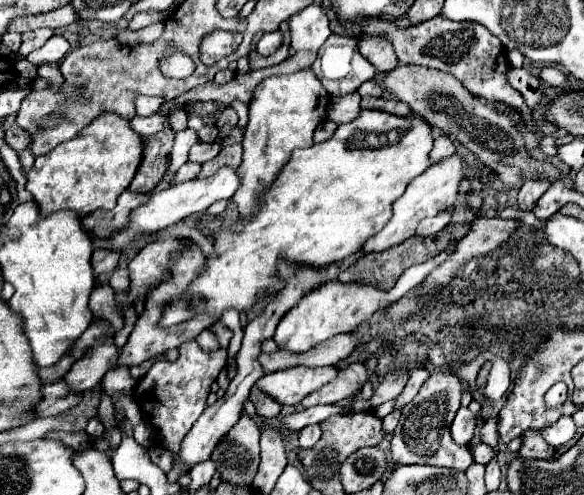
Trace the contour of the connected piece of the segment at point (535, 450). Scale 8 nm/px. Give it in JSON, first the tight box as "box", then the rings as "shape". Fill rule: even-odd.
{"box":[518,429,558,461],"shape":[[[530,429],[530,431],[526,431],[522,437],[524,437],[524,445],[522,445],[522,449],[518,451],[520,457],[524,457],[524,459],[546,459],[546,461],[554,461],[554,459],[558,457],[558,455],[556,455],[556,449],[550,447],[550,445],[542,439],[540,431]]]}

